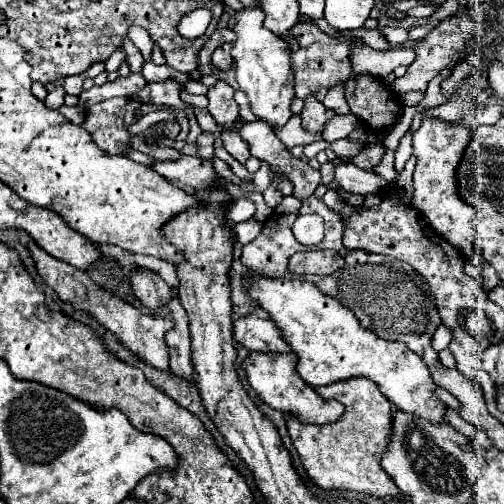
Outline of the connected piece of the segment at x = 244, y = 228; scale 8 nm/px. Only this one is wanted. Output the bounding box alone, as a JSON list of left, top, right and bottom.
[232,219,262,245]

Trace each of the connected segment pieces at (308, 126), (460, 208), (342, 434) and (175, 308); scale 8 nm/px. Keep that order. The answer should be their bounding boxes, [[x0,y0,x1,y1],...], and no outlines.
[[300,97,326,135],[412,117,478,259],[286,377,408,501],[166,295,194,383]]

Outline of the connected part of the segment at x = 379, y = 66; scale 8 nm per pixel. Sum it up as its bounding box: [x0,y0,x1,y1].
[352,39,416,77]

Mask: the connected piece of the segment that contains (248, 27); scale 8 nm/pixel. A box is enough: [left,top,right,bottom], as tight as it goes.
[232,7,294,127]

